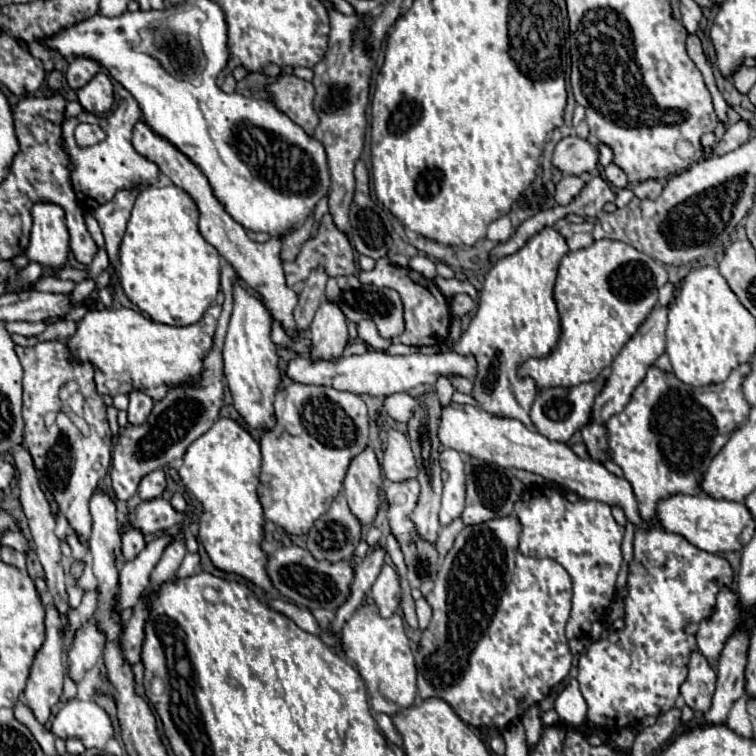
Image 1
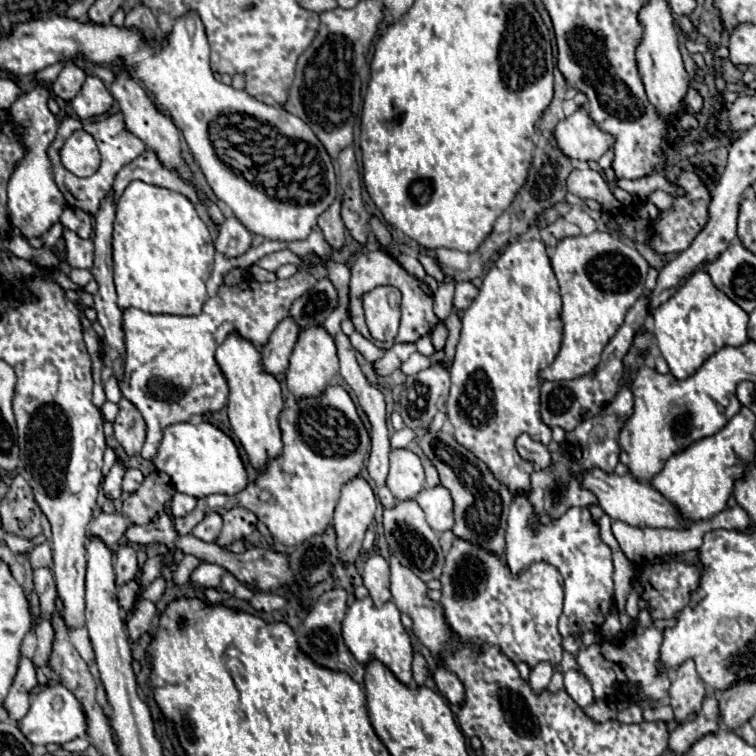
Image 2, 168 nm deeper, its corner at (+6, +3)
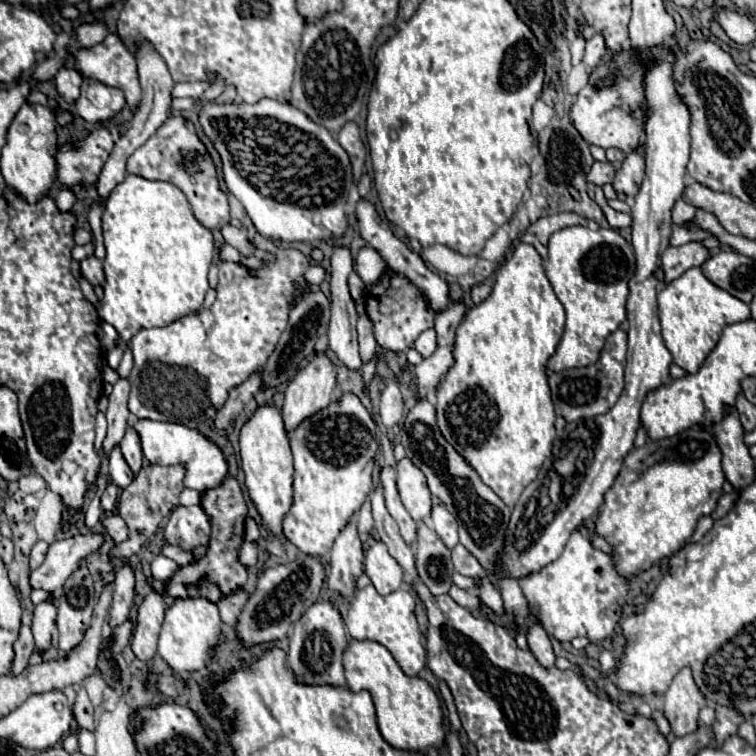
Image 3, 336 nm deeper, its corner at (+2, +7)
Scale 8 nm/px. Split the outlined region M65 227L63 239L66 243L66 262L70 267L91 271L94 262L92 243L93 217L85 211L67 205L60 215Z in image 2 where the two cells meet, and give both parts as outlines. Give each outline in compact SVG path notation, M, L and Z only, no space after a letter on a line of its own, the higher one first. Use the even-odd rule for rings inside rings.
M67 205L60 215L60 223L65 229L75 232L79 238L91 239L93 233L93 217L85 211Z
M63 230L66 243L66 262L70 267L91 271L94 262L94 243L92 239L79 238L75 232Z

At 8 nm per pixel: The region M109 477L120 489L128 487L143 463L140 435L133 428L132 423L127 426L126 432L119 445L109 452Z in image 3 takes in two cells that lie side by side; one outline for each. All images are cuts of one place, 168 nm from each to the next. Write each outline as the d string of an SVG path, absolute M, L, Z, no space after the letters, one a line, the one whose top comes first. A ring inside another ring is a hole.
M132 423L127 426L126 432L119 445L128 466L130 466L134 475L138 475L143 463L143 453L140 435L138 435L136 429L133 428Z
M120 445L112 448L109 455L109 477L111 481L115 482L120 489L128 487L132 480L134 480L135 475L132 469L130 469L130 466L128 466L121 452Z

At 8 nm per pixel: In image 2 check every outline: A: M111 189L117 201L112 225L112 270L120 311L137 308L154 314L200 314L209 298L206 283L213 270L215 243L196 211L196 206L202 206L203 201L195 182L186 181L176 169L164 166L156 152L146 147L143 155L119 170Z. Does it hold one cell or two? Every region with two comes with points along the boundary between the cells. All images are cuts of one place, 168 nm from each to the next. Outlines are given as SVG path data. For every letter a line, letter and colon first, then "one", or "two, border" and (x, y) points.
A: two, border (116, 200), (134, 179), (139, 179), (177, 191), (185, 195), (196, 205)

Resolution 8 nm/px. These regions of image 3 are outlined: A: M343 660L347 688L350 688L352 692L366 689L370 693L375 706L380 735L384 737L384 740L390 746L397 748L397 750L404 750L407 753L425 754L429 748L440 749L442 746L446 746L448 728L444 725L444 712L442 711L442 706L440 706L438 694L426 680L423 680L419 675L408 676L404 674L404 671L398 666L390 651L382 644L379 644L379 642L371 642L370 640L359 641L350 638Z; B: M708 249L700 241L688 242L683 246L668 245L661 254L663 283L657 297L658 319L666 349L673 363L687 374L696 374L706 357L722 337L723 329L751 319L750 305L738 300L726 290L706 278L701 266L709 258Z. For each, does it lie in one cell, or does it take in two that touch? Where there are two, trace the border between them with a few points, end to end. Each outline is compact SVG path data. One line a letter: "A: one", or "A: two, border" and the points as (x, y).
A: one
B: two, border (700, 267), (690, 267), (671, 282), (661, 286)

